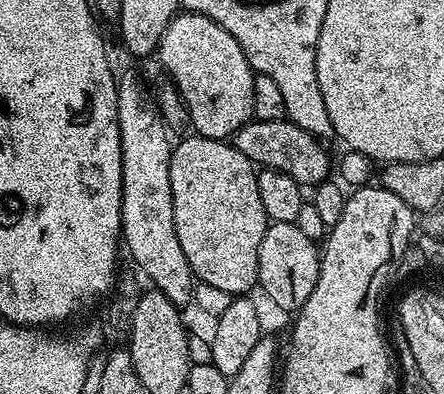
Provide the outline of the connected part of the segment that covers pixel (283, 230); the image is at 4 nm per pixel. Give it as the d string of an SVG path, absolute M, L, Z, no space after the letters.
M275 221L265 229L263 243L259 243L259 271L257 285L269 296L273 305L296 314L311 299L315 283L319 279L321 255L318 246L292 221Z

